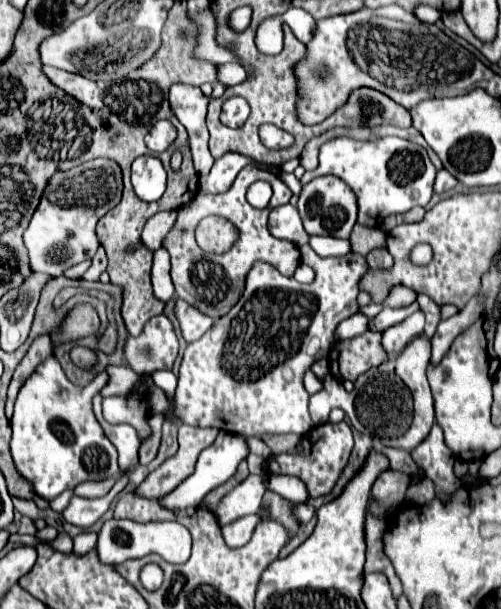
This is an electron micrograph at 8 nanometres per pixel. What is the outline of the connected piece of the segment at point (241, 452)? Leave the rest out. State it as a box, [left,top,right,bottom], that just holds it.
[160,432,250,510]

